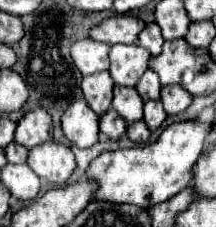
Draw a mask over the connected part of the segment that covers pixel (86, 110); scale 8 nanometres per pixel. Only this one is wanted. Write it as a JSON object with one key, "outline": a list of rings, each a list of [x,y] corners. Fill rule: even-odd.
{"outline":[[[74,100],[62,116],[62,130],[78,148],[90,148],[98,142],[98,116],[84,100]]]}

